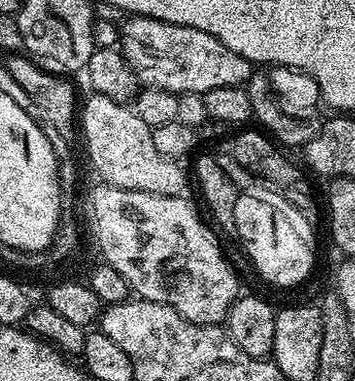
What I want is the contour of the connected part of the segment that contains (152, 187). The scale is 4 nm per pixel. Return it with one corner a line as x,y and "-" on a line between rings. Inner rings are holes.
88,95
88,100
81,104
81,136
87,143
87,156
91,159
93,167
99,171
99,180
104,184
111,184
114,188
124,188
125,190
137,190
138,192
148,192
149,194
161,194
162,196
178,196
187,184
187,176
179,169
180,165
176,161
165,158
153,146
153,134
151,128
137,118
134,107
126,104
113,102
113,98
104,96

